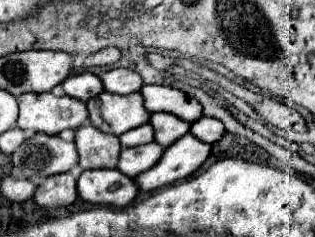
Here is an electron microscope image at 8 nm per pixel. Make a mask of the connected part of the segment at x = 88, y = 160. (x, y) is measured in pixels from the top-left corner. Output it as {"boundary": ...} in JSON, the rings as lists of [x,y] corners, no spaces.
{"boundary":[[[93,125],[75,129],[79,169],[115,169],[121,153],[119,137],[107,135]]]}

